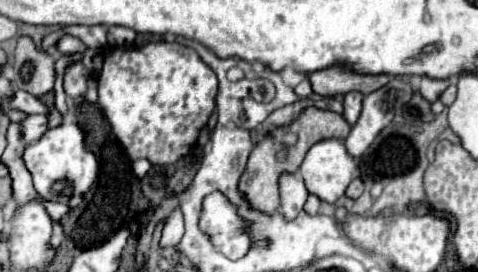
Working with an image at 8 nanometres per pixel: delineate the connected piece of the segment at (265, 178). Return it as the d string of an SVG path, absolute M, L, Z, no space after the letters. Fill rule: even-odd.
M315 106L305 108L295 122L287 124L287 126L279 126L271 132L267 132L255 146L253 152L249 156L247 168L241 176L239 188L247 194L249 202L253 208L259 208L263 212L273 212L279 206L279 176L281 172L297 172L307 150L325 138L347 138L351 126L345 122L343 116L329 112L329 110L321 110Z

